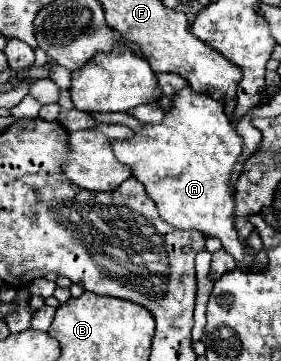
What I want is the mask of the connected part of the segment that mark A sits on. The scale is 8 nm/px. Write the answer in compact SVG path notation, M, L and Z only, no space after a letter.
M185 87L175 93L171 107L159 125L143 125L131 139L113 139L115 157L127 165L157 205L159 217L177 229L197 229L217 237L237 263L251 267L255 253L237 237L233 227L235 197L229 189L231 169L241 153L243 139L223 113L223 101L199 95Z

